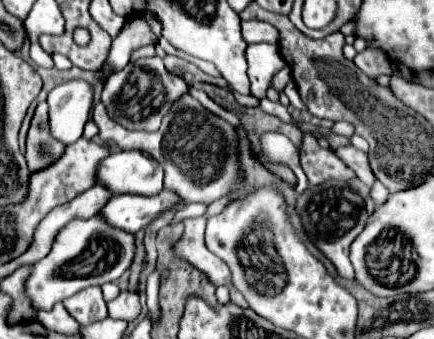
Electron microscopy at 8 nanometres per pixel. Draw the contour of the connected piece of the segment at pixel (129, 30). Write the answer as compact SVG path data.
M135 16L127 20L122 32L112 40L112 48L108 52L108 58L104 60L104 64L108 64L108 68L110 68L110 74L118 72L120 68L124 68L128 64L132 50L156 42L156 36L151 28L140 18L140 16Z

